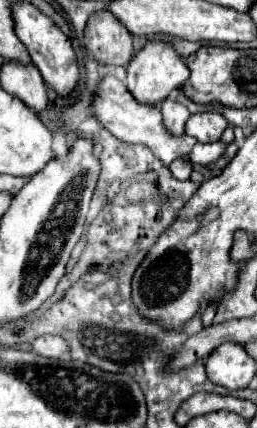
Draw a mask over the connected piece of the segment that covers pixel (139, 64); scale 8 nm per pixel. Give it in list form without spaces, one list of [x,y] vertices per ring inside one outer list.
[[[151,42],[141,52],[135,54],[131,64],[127,66],[127,88],[139,100],[147,106],[161,106],[163,100],[171,94],[171,90],[181,88],[183,82],[189,78],[187,64],[175,54],[175,50],[169,44],[163,42]]]

